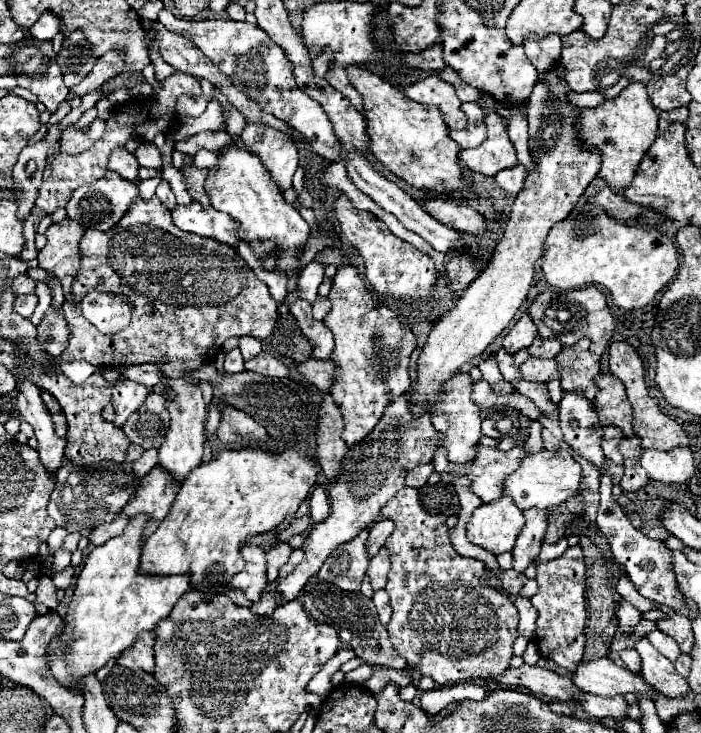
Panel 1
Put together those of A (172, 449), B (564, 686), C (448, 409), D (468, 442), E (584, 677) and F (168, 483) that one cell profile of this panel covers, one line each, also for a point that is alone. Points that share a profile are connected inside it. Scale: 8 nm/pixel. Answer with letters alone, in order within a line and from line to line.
A
B
C D
E
F

